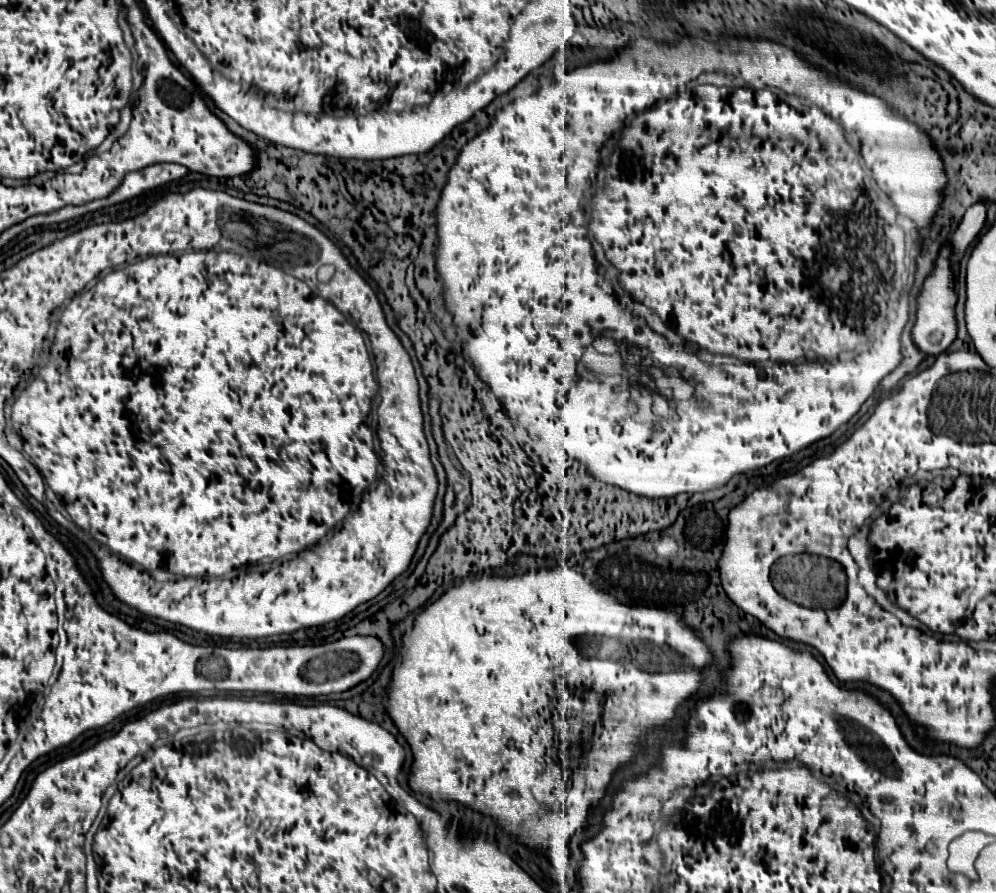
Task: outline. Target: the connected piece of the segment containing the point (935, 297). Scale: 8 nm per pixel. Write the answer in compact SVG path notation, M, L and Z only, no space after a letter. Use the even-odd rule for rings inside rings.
M942 246L940 256L936 260L936 268L934 272L926 278L924 288L918 296L918 312L916 312L916 324L912 328L912 338L914 344L930 356L938 356L942 354L952 340L956 338L956 318L954 318L954 304L956 304L956 292L954 292L954 282L952 282L952 274L950 274L950 246Z

